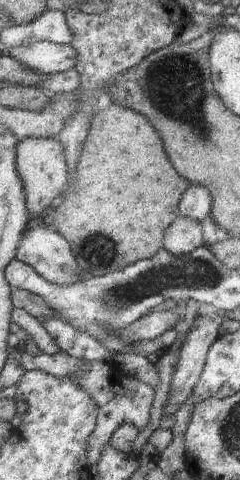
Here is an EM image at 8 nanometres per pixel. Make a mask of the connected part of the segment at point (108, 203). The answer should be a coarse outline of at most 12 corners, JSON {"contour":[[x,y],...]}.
{"contour":[[96,113],[46,220],[82,272],[154,257],[192,184],[141,113]]}

